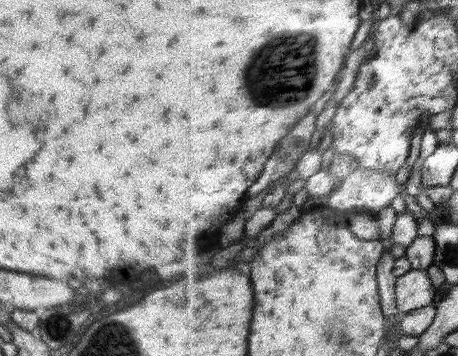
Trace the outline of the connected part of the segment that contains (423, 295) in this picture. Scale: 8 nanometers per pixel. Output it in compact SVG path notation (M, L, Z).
M412 269L399 278L397 300L402 314L430 306L436 298L437 289L426 270Z

